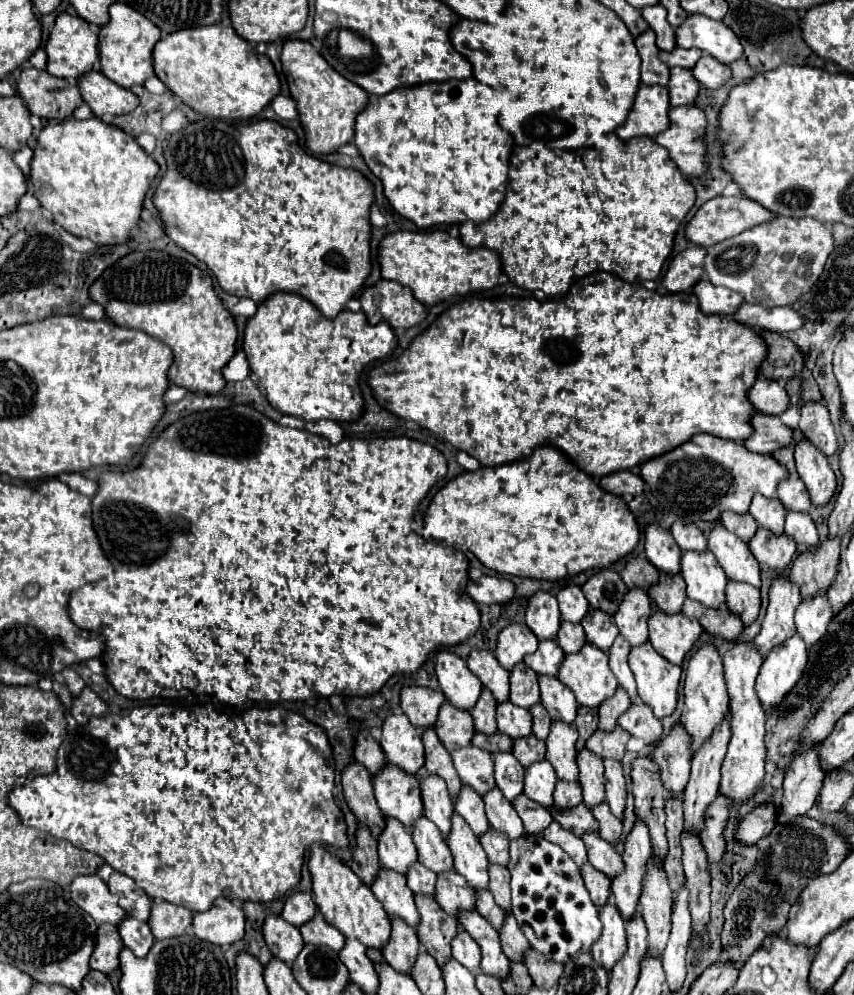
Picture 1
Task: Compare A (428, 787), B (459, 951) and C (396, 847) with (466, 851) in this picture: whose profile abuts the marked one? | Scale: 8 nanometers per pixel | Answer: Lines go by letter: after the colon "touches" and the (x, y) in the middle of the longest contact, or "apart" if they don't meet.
A: touches (450, 824)
B: apart
C: apart

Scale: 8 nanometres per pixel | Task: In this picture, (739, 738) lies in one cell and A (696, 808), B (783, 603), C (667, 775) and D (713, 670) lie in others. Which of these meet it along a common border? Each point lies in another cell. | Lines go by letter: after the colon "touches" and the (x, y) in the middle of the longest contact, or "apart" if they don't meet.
A: touches (726, 751)
B: touches (758, 649)
C: apart
D: touches (725, 682)

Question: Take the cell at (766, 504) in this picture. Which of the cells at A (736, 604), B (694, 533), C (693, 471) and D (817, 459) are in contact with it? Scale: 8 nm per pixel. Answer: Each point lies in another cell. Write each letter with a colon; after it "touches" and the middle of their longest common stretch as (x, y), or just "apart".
A: apart
B: apart
C: touches (762, 495)
D: apart

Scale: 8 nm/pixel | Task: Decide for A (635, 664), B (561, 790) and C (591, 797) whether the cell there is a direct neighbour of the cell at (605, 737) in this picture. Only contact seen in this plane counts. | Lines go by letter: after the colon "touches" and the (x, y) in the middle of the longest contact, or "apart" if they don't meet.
A: apart
B: apart
C: touches (593, 752)

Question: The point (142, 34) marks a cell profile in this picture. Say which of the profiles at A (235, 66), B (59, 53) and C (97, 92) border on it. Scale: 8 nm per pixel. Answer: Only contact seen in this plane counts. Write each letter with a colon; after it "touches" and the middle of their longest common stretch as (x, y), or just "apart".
A: touches (151, 55)
B: touches (97, 48)
C: touches (113, 81)

